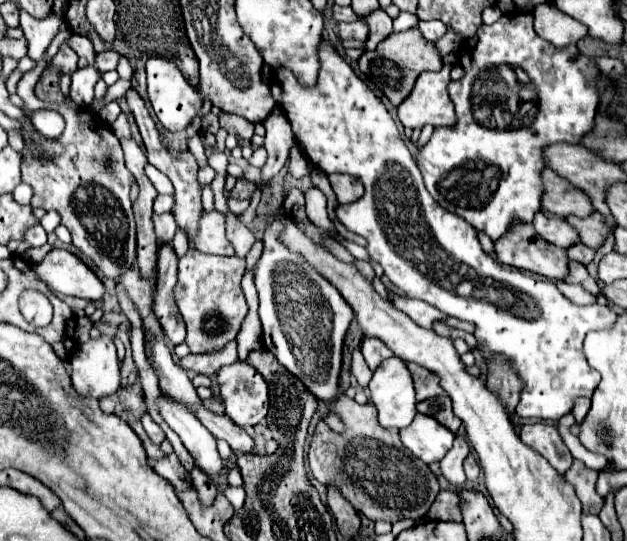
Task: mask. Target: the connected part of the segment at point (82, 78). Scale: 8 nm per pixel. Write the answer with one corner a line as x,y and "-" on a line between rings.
92,66
86,68
78,68
72,74
72,86
70,86
70,98
78,104
78,106
88,106
94,100
94,84
98,82
100,72

